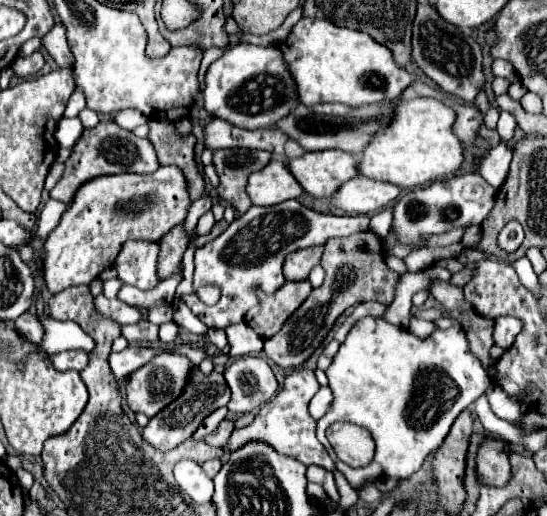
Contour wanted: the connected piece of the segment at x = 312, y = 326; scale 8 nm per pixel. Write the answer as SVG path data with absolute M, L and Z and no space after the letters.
M370 230L346 238L330 238L324 248L322 268L326 272L324 284L310 292L300 308L284 322L278 334L264 340L266 356L274 360L280 368L302 366L304 360L324 342L328 330L346 308L368 300L390 304L394 300L396 284L400 280L400 274L386 266L382 242Z

